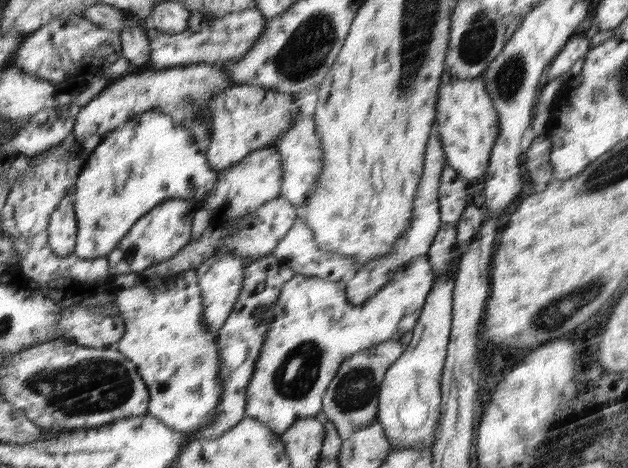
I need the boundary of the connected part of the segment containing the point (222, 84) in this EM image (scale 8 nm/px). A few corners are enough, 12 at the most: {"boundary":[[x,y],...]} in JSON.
{"boundary":[[209,63],[129,72],[81,107],[72,135],[103,138],[158,110],[204,146],[197,110],[232,85]]}

